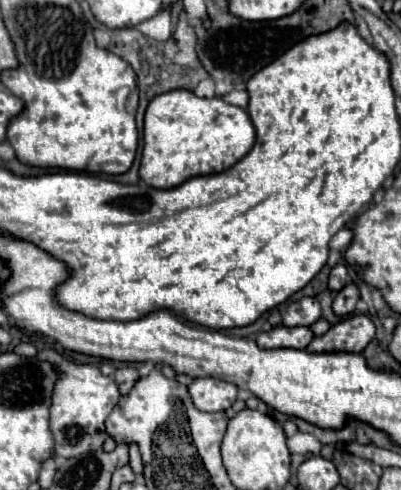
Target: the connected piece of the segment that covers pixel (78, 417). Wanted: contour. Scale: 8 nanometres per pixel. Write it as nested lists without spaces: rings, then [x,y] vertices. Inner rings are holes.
[[[43,350],[37,354],[37,358],[53,362],[59,372],[51,404],[51,432],[55,436],[55,456],[73,458],[89,450],[99,450],[107,438],[105,420],[119,402],[119,390],[115,380],[103,376],[97,366],[73,364],[53,350]]]

